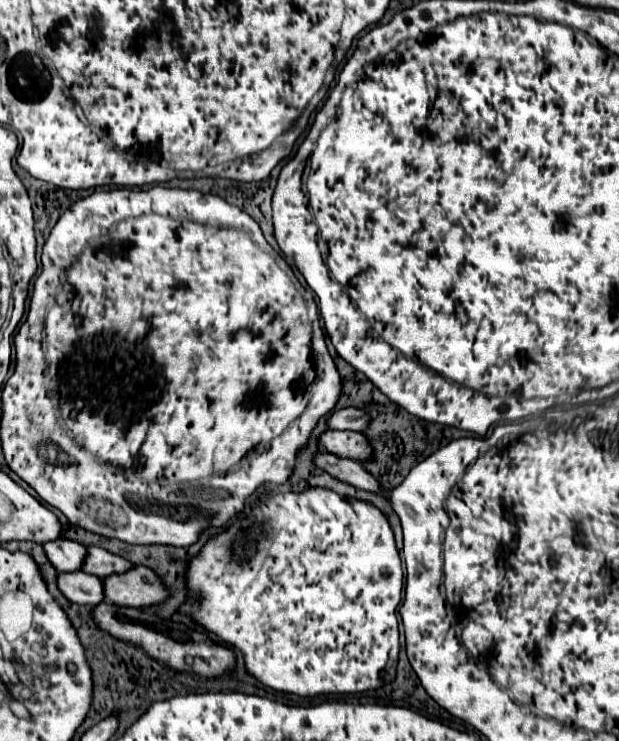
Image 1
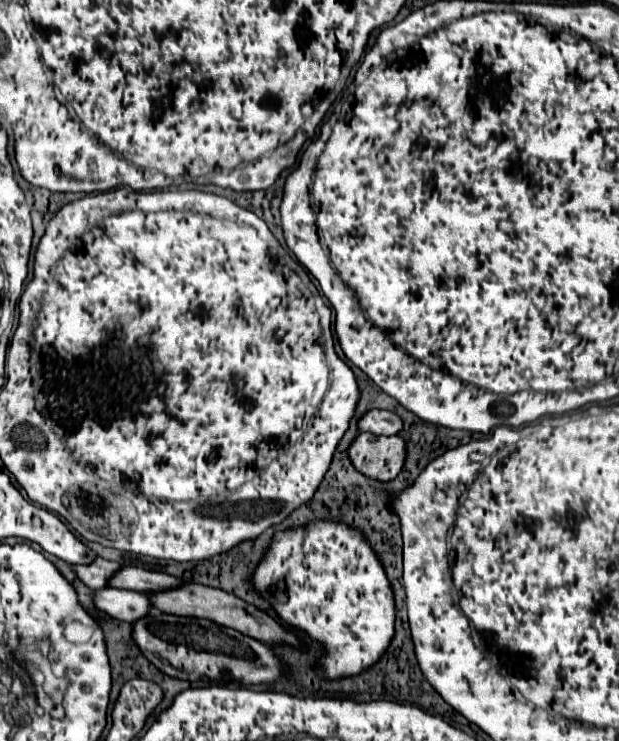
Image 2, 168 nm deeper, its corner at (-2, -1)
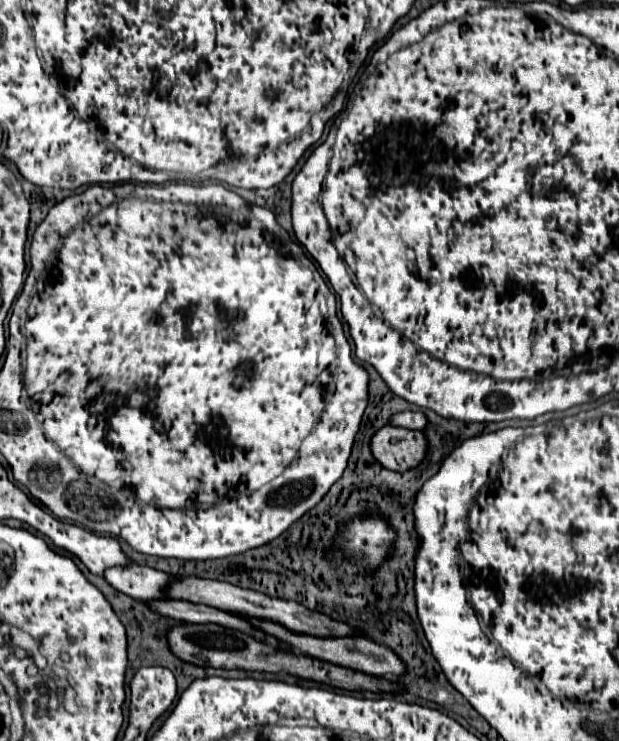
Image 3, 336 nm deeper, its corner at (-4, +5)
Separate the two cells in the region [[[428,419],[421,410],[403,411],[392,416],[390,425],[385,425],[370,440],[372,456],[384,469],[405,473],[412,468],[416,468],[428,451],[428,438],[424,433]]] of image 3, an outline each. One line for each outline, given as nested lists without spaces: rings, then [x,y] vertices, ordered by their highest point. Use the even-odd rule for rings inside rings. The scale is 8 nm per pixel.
[[[421,410],[403,411],[392,416],[390,425],[399,425],[402,428],[424,431],[428,419]]]
[[[399,425],[383,426],[370,441],[370,452],[377,462],[402,474],[421,464],[429,446],[424,431]]]

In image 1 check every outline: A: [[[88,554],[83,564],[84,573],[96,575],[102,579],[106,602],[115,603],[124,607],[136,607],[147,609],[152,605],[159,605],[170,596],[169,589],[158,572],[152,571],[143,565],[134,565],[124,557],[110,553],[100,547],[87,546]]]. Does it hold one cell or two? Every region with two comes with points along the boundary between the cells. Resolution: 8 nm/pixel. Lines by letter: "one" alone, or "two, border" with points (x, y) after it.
A: two, border (136, 566), (119, 574), (114, 573), (106, 576), (102, 580)

